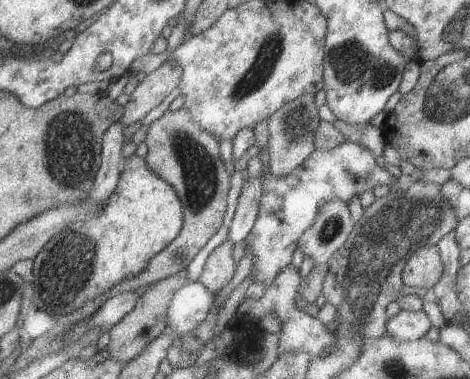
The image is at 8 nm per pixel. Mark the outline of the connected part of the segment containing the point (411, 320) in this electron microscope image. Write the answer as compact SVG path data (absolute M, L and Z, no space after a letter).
M400 310L386 321L385 334L396 342L413 341L422 338L430 327L427 312Z

